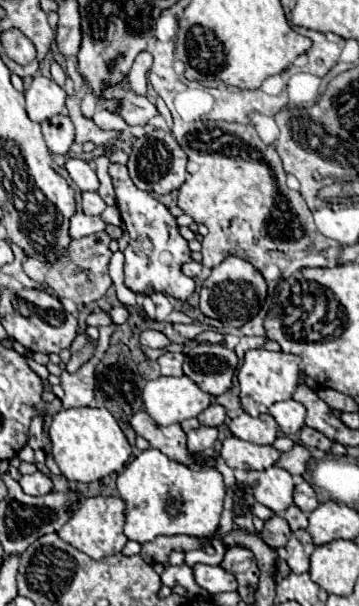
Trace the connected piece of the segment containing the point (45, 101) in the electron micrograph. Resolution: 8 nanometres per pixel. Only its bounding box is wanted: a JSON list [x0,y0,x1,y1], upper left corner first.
[26,75,64,123]

